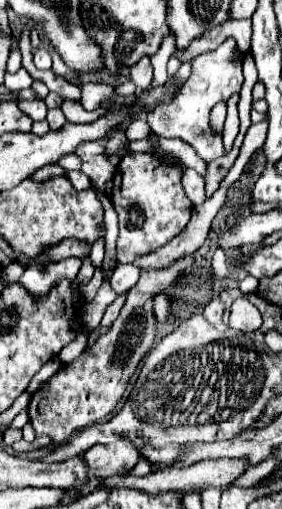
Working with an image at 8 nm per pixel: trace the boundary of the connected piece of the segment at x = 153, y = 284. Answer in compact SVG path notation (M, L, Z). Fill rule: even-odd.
M186 256L170 268L142 272L138 284L126 294L126 304L116 322L112 324L112 328L106 334L102 334L94 346L82 352L80 358L70 362L70 366L64 372L56 372L38 392L32 394L28 414L34 424L36 436L48 436L52 444L60 444L66 438L70 438L72 432L86 428L112 414L118 400L126 392L130 376L134 374L140 360L154 344L154 330L156 330L156 318L152 312L154 294L174 284L178 274L190 264L192 256Z

